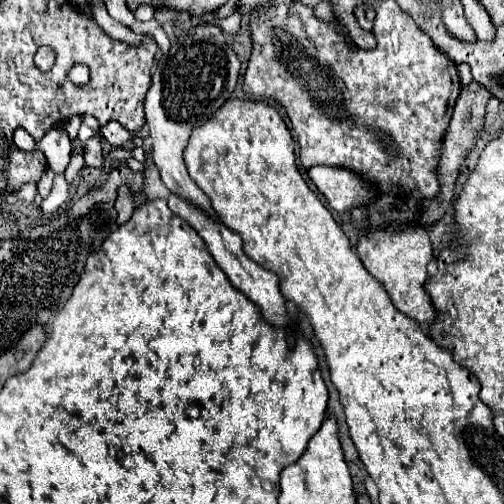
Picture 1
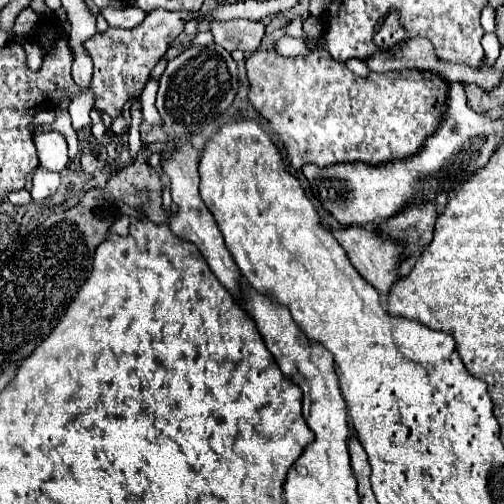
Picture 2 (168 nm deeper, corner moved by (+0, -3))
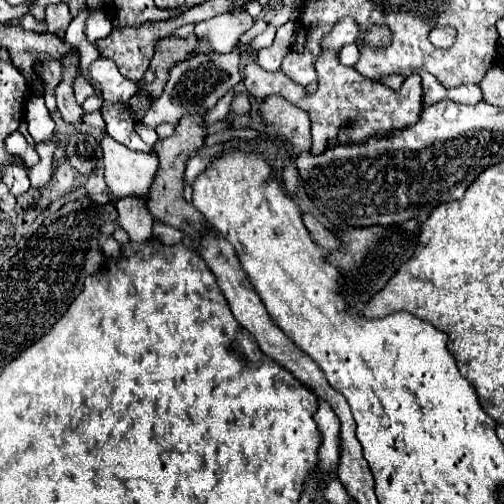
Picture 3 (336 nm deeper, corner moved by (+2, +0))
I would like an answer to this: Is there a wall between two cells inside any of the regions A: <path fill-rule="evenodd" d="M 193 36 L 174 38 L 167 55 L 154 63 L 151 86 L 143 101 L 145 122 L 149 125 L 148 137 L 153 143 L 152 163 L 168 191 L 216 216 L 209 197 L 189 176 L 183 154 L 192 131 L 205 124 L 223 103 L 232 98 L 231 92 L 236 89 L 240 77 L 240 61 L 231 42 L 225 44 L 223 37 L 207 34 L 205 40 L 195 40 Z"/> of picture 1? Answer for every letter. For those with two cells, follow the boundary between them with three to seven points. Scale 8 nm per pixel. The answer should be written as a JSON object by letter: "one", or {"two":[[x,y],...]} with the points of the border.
{"A":"one"}

